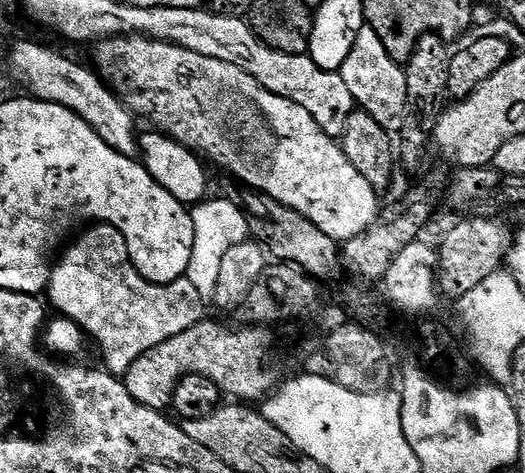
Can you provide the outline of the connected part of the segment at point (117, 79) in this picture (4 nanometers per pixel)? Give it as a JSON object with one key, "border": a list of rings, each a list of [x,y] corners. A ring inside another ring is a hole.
{"border":[[[113,35],[99,40],[95,47],[95,70],[133,116],[145,115],[156,126],[153,128],[157,132],[175,139],[206,159],[208,155],[209,164],[212,162],[214,166],[229,171],[238,182],[244,183],[240,185],[261,191],[274,197],[274,201],[282,201],[282,205],[302,213],[302,217],[314,221],[326,237],[337,241],[358,237],[358,233],[367,231],[379,215],[382,203],[376,200],[373,180],[362,177],[362,173],[350,165],[339,142],[326,134],[318,121],[302,109],[302,105],[270,93],[270,89],[250,77],[250,73],[238,69],[238,65],[230,65],[214,57],[202,57],[202,53],[194,53],[161,39],[149,39],[146,35]]]}

